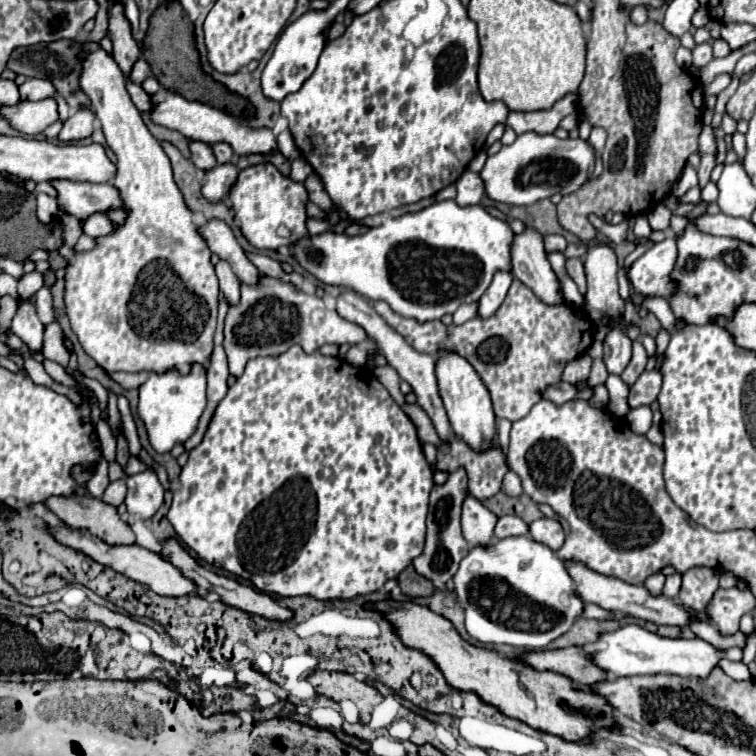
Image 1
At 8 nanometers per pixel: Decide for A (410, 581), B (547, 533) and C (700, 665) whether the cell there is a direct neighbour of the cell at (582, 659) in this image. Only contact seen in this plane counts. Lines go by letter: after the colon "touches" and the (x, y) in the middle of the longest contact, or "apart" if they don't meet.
A: apart
B: apart
C: touches (596, 665)

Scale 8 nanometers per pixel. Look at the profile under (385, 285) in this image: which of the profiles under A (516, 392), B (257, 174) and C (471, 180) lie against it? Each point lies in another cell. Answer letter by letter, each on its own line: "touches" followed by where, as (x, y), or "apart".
A: touches (403, 315)
B: touches (298, 239)
C: touches (466, 205)

